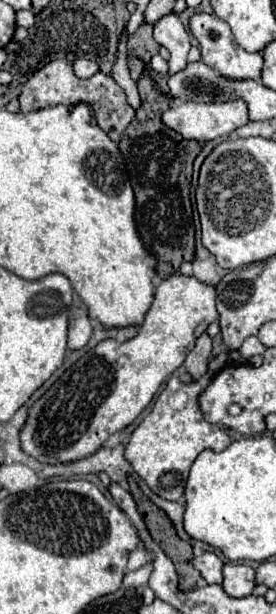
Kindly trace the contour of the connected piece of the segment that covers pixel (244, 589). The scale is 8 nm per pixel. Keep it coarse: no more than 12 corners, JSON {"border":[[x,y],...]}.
{"border":[[249,565],[223,567],[223,591],[247,597],[255,589],[255,571]]}

